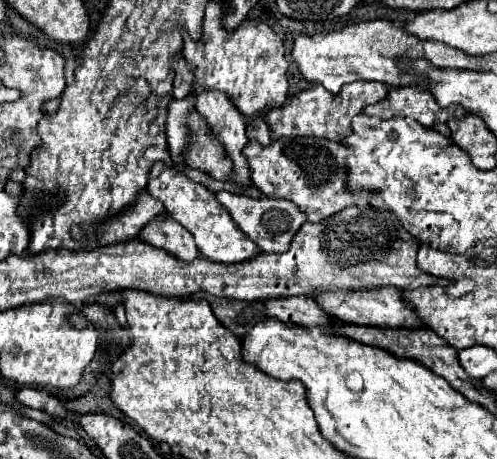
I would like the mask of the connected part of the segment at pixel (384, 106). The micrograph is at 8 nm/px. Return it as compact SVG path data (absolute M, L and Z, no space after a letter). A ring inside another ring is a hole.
M392 87L388 97L376 105L364 109L368 115L382 119L390 117L412 117L424 127L434 127L438 123L438 113L442 111L428 89L418 87Z

